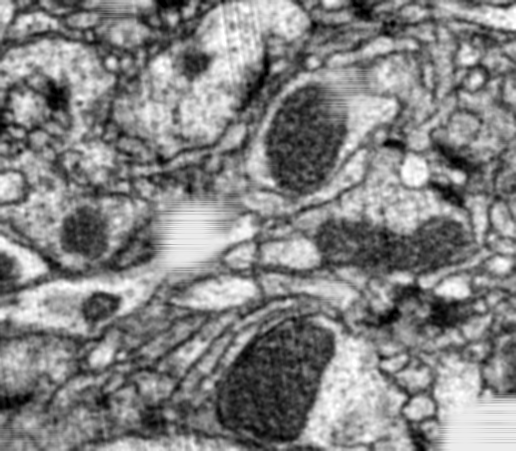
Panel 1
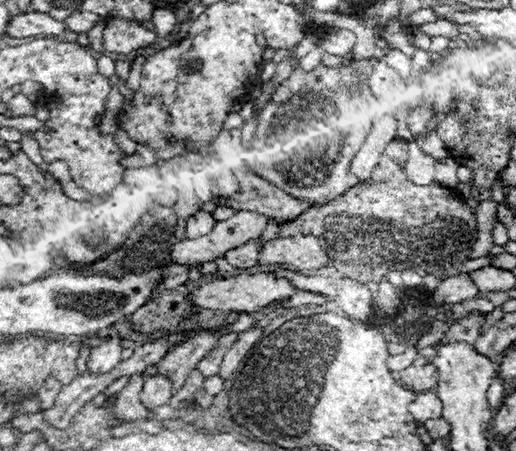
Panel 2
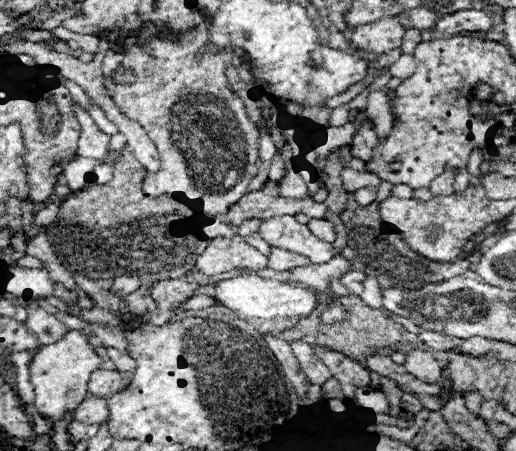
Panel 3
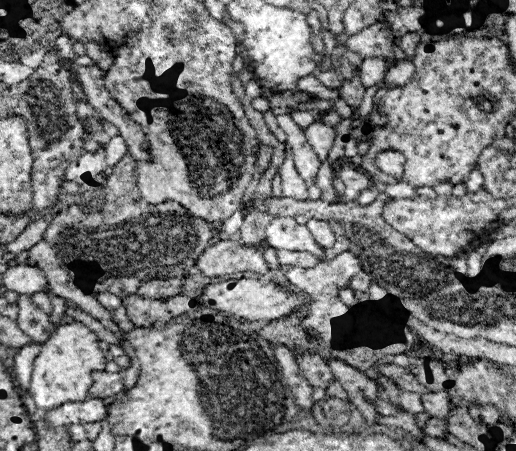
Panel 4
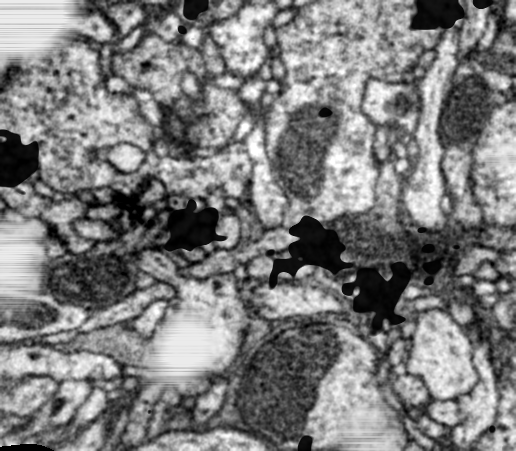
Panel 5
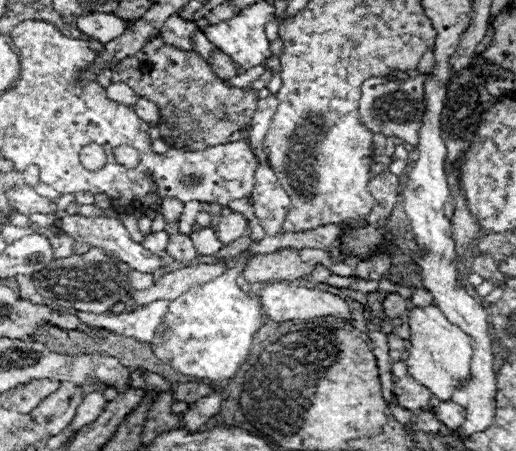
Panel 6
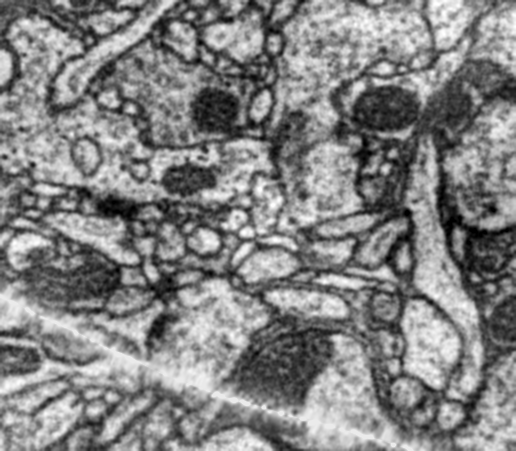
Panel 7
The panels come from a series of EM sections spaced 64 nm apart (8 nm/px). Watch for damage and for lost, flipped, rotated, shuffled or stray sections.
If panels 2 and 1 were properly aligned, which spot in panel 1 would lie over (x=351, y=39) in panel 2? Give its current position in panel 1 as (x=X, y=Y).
(x=358, y=36)

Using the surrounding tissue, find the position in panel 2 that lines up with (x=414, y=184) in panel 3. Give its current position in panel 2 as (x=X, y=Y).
(x=95, y=189)

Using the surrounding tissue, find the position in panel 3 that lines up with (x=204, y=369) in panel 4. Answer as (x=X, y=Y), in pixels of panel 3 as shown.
(x=204, y=369)

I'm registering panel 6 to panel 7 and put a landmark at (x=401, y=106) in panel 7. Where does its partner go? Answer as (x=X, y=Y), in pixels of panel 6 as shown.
(x=407, y=108)

